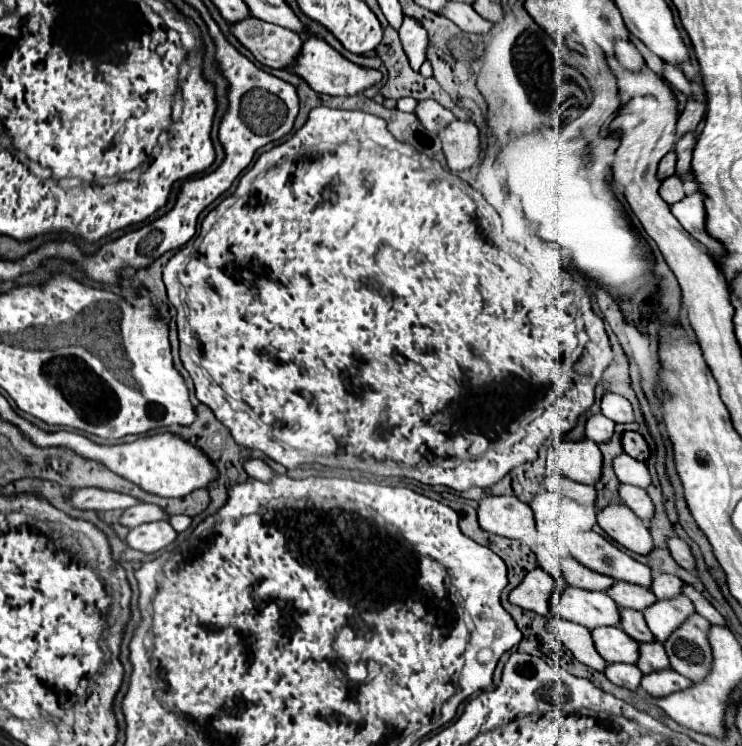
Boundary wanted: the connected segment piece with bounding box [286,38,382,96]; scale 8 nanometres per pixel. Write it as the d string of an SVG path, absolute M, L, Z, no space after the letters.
M306 38L302 44L302 50L300 50L300 56L296 56L294 64L288 66L286 70L300 76L302 80L306 80L310 84L310 88L314 88L314 92L330 94L330 96L350 96L350 94L364 92L368 86L380 82L380 78L382 78L382 74L378 70L360 68L360 66L352 64L342 54L338 54L332 46L328 46L324 40L318 40L318 38Z

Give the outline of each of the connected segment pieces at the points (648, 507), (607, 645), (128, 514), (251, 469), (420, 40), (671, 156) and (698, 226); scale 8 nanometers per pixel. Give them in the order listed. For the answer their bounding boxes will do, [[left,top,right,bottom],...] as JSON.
[[618,484,654,522],[592,628,638,664],[120,504,168,528],[244,460,274,480],[400,18,428,72],[658,152,676,180],[672,192,724,258]]

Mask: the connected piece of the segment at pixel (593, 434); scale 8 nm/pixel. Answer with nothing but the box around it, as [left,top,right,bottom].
[586,414,614,444]

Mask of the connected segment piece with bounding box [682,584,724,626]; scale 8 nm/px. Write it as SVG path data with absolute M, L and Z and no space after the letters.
M684 584L684 586L682 586L682 592L684 592L684 596L688 596L688 598L692 600L694 608L696 608L696 612L698 612L700 616L704 616L710 624L720 624L720 626L724 626L724 618L720 616L720 612L718 612L694 586Z

